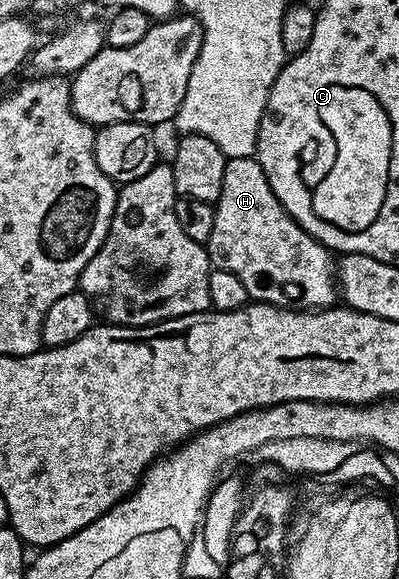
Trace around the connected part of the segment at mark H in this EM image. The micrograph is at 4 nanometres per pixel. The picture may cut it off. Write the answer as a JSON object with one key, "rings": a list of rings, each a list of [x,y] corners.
{"rings":[[[255,157],[228,159],[226,172],[222,176],[222,192],[214,205],[216,208],[214,212],[214,232],[210,232],[210,240],[206,244],[209,263],[211,263],[215,269],[234,272],[234,276],[238,276],[238,280],[242,280],[242,284],[246,287],[246,292],[252,302],[265,302],[271,306],[286,306],[290,310],[323,310],[337,305],[338,283],[336,281],[336,267],[334,265],[333,251],[329,250],[327,246],[323,246],[317,238],[310,237],[309,234],[289,216],[286,212],[286,208],[282,208],[278,196],[274,196],[274,192],[270,188],[270,180],[266,180],[266,172],[262,172],[262,164],[258,164]]]}

